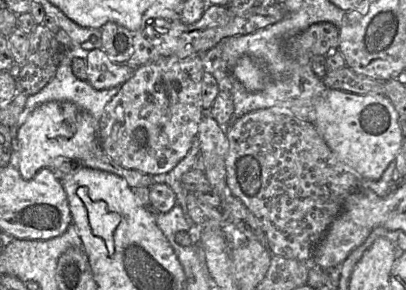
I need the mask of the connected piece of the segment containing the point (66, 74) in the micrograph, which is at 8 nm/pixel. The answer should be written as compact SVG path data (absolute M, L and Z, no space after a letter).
M61 29L55 34L55 36L58 42L62 45L62 59L57 72L54 78L43 89L41 89L38 93L27 97L24 112L21 112L21 118L25 119L33 109L43 103L50 101L70 101L86 110L93 117L98 133L98 123L104 113L106 105L119 92L121 86L105 90L97 90L93 88L87 80L78 79L72 71L72 59L81 58L86 61L90 51L82 49L79 44L73 44L70 37Z

